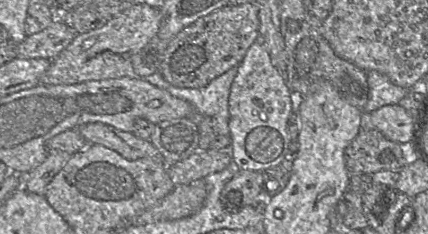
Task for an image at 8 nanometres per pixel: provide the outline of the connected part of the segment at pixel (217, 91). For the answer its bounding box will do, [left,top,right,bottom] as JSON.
[142,66,238,136]

